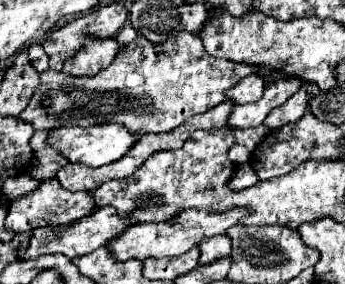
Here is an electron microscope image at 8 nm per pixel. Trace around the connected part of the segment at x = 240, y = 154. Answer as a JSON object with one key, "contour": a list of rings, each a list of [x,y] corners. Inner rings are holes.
{"contour":[[[235,144],[235,146],[231,148],[231,152],[229,152],[229,158],[231,158],[231,162],[235,162],[235,164],[247,164],[249,158],[251,158],[251,152],[249,152],[245,146]]]}

